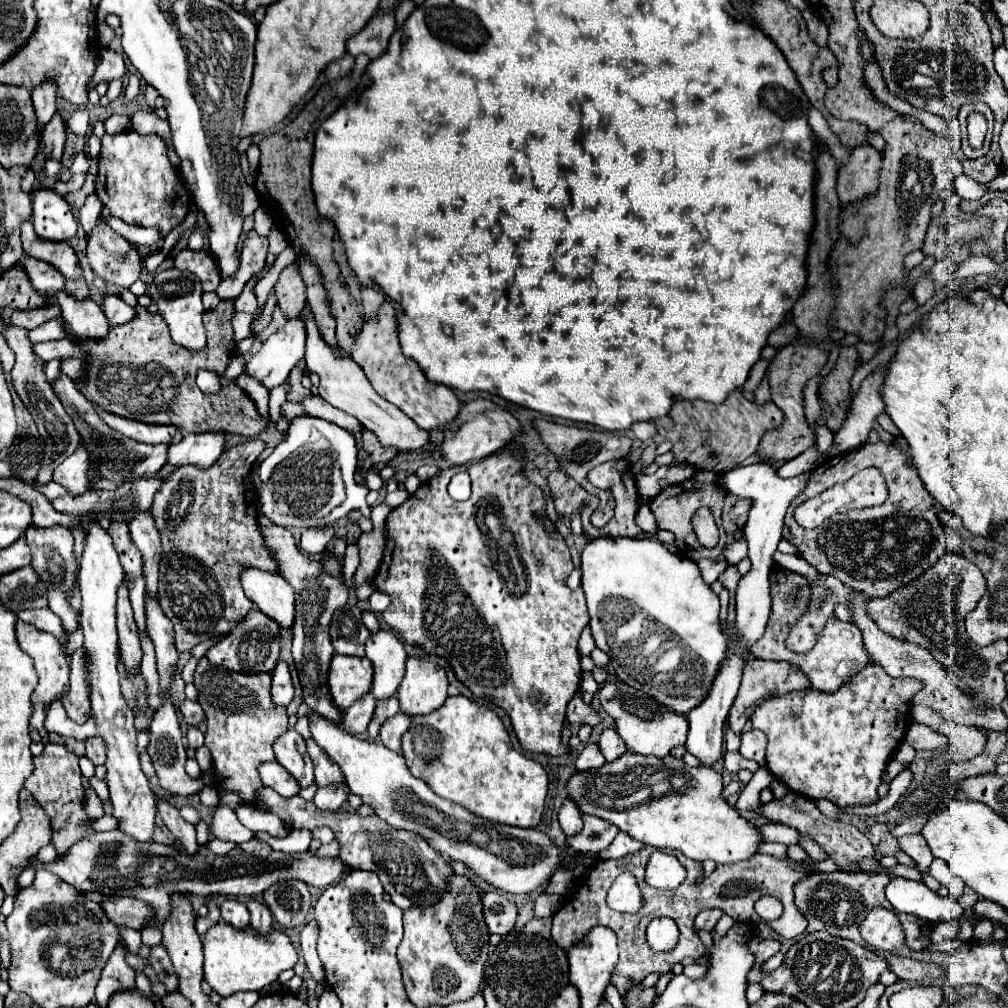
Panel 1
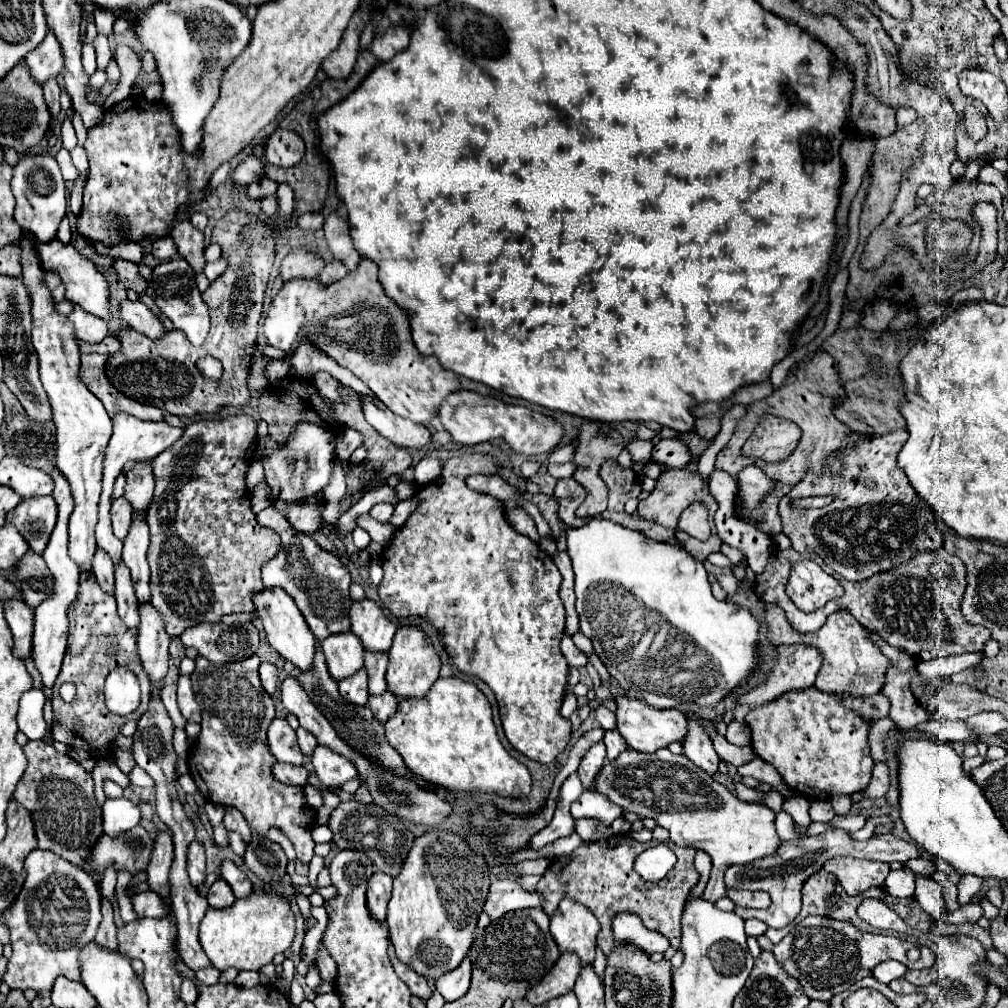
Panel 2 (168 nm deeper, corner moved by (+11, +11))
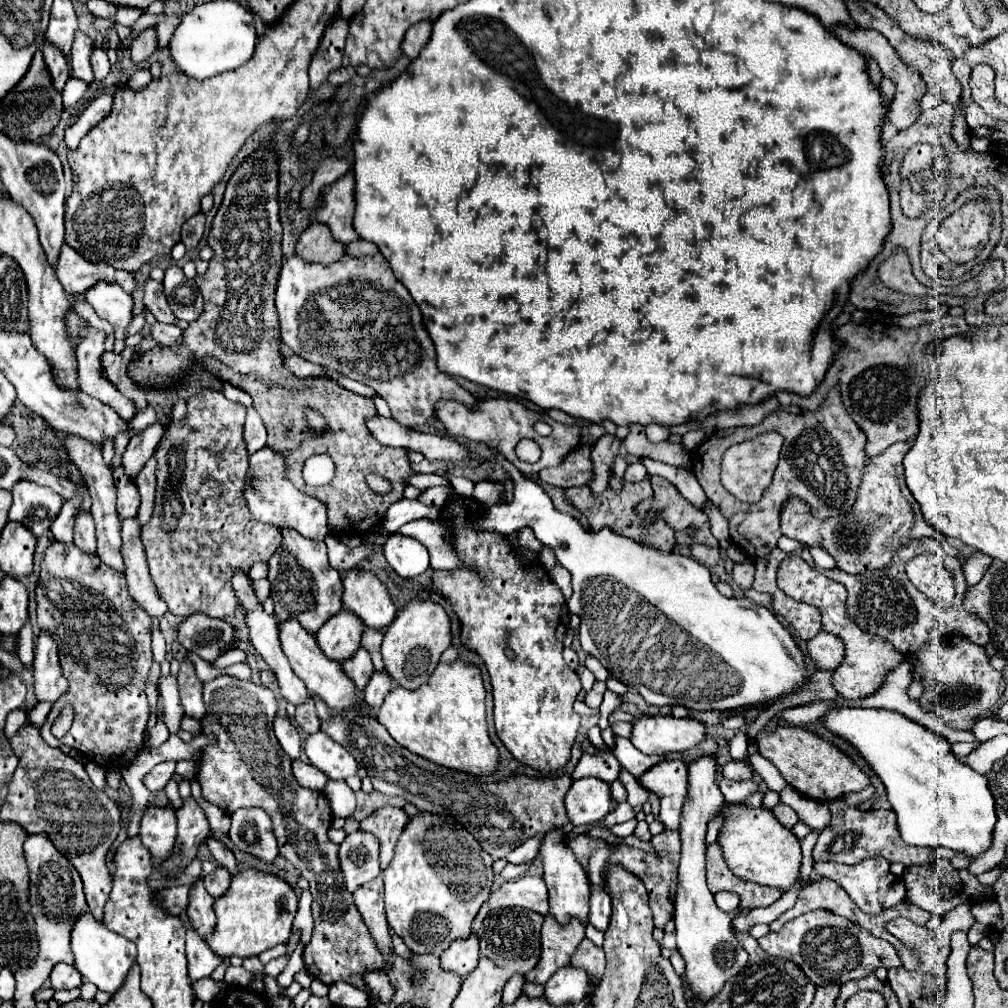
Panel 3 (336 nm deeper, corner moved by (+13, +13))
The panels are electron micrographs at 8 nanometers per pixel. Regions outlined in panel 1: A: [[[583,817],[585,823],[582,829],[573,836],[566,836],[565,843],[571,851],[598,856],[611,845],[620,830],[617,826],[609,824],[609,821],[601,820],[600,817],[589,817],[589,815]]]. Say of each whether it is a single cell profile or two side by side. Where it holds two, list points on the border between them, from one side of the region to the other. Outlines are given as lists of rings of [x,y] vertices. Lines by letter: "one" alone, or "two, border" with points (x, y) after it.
A: one

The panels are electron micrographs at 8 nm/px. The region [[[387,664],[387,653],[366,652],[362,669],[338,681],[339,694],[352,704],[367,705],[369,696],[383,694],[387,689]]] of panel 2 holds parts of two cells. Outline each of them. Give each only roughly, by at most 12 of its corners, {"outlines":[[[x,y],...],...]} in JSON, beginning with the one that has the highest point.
{"outlines":[[[365,653],[371,695],[387,689],[387,653]],[[365,667],[338,681],[339,694],[365,706],[368,673]]]}

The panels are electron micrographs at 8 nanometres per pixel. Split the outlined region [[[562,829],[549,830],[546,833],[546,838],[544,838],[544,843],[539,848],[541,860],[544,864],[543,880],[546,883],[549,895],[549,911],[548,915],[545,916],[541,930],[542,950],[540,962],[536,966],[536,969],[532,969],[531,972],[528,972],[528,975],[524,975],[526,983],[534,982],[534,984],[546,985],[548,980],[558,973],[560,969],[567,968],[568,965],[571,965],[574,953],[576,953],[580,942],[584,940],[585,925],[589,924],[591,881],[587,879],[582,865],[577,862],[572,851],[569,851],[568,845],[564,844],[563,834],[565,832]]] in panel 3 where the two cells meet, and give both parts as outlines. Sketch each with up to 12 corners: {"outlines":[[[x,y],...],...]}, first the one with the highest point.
{"outlines":[[[563,828],[540,845],[547,916],[589,924],[591,881],[564,844]],[[545,916],[541,956],[525,982],[546,985],[584,940],[585,925]]]}

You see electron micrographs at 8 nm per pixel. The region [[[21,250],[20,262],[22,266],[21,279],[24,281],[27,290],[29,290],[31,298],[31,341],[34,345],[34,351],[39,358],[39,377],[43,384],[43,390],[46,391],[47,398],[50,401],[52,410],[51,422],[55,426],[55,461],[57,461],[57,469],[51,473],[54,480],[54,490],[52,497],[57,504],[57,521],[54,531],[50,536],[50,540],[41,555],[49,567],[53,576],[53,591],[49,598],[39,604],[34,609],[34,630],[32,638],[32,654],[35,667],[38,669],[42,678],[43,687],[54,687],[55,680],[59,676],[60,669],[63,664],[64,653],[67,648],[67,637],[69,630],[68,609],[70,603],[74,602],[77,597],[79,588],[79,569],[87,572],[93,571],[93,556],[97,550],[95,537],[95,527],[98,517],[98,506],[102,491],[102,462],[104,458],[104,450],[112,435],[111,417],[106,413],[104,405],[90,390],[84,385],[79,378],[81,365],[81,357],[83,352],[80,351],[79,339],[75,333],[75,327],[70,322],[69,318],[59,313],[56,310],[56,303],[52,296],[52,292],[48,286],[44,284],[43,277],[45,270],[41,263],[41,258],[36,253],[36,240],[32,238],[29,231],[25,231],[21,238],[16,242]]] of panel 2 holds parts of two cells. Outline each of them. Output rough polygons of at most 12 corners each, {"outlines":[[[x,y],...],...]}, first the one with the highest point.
{"outlines":[[[25,231],[21,279],[74,499],[69,556],[93,571],[111,417],[79,378],[79,339]],[[54,469],[57,521],[41,556],[53,591],[34,609],[31,658],[43,687],[63,664],[79,566],[69,556],[75,502]]]}

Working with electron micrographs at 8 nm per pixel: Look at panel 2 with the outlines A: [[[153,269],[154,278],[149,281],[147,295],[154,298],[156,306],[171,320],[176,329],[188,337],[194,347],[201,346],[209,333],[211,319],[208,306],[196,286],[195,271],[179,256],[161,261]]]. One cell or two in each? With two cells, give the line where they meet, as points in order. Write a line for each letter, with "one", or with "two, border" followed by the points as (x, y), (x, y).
A: one

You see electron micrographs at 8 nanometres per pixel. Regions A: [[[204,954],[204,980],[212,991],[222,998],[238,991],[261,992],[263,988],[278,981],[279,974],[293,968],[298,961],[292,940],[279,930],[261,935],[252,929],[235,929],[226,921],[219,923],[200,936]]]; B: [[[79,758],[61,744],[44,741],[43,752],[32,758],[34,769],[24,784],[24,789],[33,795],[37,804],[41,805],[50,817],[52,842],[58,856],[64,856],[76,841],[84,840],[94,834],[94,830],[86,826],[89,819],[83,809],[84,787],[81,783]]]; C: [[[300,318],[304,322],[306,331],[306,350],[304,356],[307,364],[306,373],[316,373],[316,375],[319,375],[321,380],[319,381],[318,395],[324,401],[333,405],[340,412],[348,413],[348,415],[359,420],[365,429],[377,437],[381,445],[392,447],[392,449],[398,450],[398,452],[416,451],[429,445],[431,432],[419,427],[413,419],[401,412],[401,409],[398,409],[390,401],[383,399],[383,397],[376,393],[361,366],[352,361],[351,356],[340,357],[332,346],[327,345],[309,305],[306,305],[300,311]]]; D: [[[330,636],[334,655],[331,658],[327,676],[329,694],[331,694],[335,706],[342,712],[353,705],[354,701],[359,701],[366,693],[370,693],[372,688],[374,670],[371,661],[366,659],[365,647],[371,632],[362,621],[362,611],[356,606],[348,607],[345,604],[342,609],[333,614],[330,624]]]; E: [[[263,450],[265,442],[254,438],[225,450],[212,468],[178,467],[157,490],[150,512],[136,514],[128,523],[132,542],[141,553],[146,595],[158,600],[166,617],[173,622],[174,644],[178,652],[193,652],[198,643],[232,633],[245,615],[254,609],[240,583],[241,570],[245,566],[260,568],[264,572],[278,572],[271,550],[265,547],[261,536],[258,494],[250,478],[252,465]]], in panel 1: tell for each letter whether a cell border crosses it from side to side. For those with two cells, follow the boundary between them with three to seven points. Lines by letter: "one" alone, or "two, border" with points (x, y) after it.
A: one
B: one
C: one
D: two, border (334, 654), (347, 654), (365, 658)
E: two, border (150, 512), (155, 527), (158, 530), (161, 549), (157, 571), (158, 599)

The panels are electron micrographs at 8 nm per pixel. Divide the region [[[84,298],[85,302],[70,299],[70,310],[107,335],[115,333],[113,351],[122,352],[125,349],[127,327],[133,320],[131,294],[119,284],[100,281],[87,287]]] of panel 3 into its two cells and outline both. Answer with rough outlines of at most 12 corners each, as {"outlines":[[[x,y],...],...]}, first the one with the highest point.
{"outlines":[[[100,281],[84,298],[115,327],[113,351],[125,349],[133,320],[131,294]],[[70,299],[70,310],[107,335],[115,327],[101,320],[88,302]]]}

